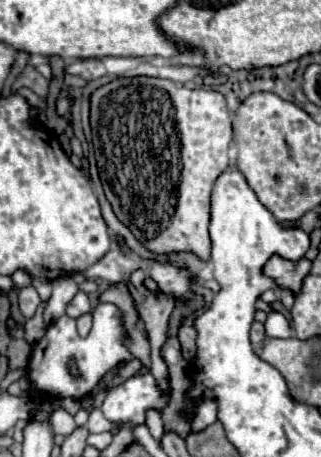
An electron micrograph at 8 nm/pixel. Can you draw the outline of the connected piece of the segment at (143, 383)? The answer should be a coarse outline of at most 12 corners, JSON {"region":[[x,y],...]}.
{"region":[[151,372],[111,388],[101,412],[117,424],[145,422],[167,398]]}

